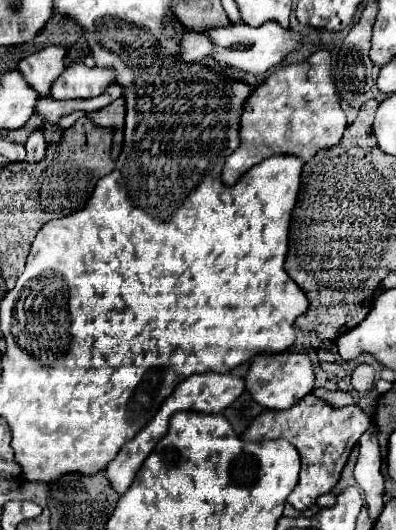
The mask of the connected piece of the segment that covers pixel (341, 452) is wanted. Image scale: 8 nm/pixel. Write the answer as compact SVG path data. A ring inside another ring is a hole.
M309 394L291 410L261 412L251 422L251 426L247 428L243 436L245 440L251 440L251 442L267 440L267 436L287 438L289 442L293 442L293 446L301 454L301 476L299 476L295 490L289 494L287 502L291 502L293 508L297 510L307 510L309 506L315 504L315 500L321 494L327 494L337 486L351 450L357 446L359 438L365 434L369 424L371 424L371 418L365 412L361 412L359 406L351 404L343 408L333 408L327 402L317 400L313 394Z

